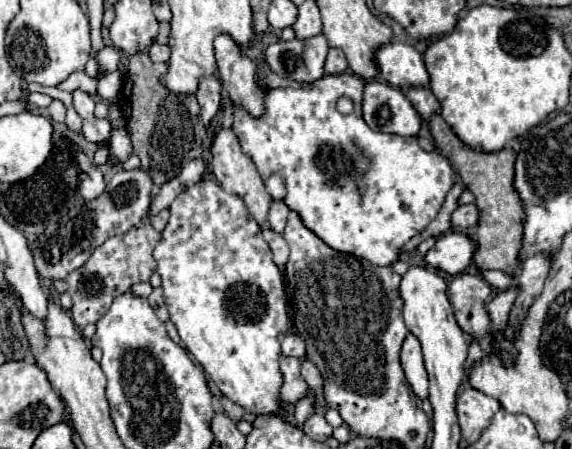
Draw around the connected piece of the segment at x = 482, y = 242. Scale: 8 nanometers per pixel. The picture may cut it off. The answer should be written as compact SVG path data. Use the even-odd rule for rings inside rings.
M432 114L428 118L430 134L436 142L436 148L442 152L444 158L450 160L452 168L460 174L464 186L476 196L476 208L480 212L480 220L476 226L476 232L472 234L472 240L476 244L474 250L474 264L478 270L502 270L508 274L516 274L520 262L518 252L522 246L522 226L524 226L524 210L520 204L520 198L512 186L514 178L514 160L516 152L502 148L494 154L476 152L468 148L442 120L440 114Z

